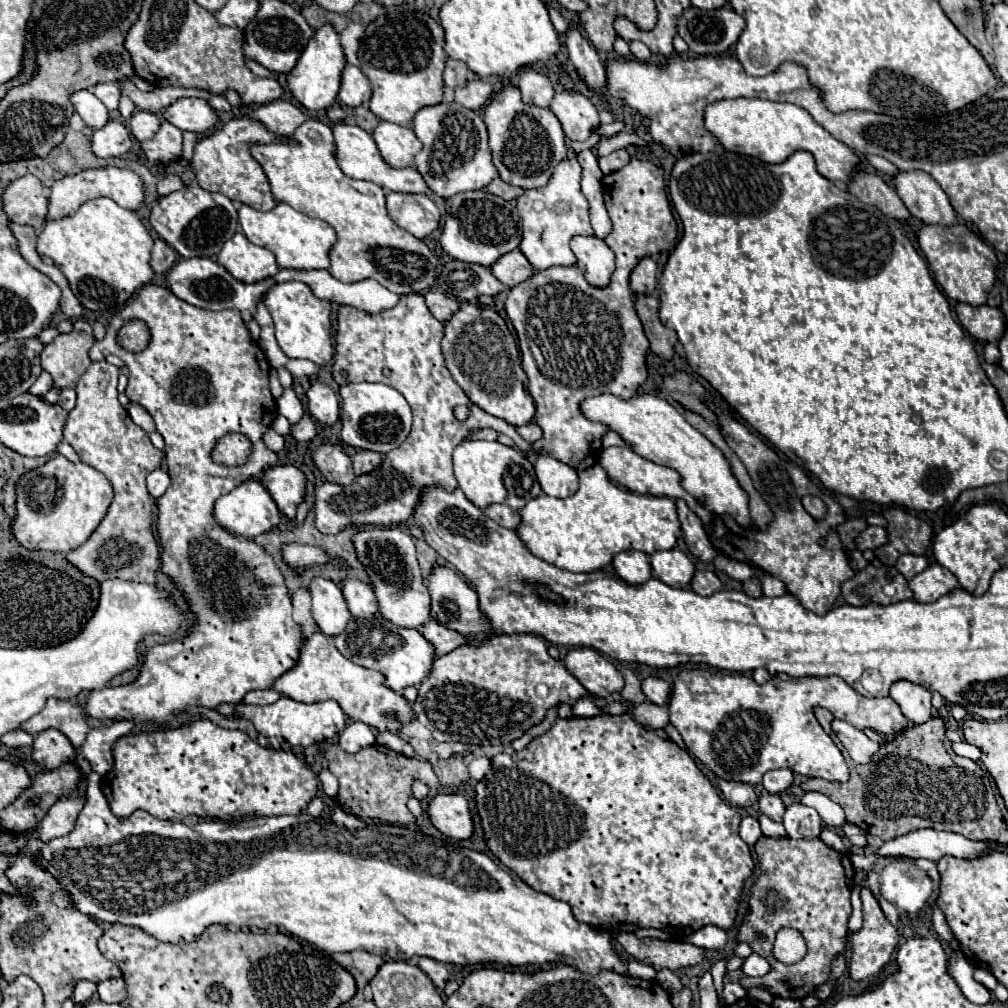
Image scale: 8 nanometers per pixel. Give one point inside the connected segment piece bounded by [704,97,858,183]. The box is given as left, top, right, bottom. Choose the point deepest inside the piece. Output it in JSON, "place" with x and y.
{"place":[770,131]}

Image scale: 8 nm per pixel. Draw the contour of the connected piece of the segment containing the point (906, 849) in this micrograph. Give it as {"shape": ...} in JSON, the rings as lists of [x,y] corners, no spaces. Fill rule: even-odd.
{"shape":[[[918,829],[908,835],[896,837],[888,843],[884,843],[878,849],[878,855],[890,855],[890,857],[910,857],[910,859],[930,859],[938,861],[944,855],[954,857],[980,857],[990,843],[984,841],[970,841],[964,835],[958,833],[946,833],[936,829]]]}

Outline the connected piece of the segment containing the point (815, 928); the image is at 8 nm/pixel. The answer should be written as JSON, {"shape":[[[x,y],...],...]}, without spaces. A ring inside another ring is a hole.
{"shape":[[[760,837],[758,843],[754,845],[754,851],[758,855],[758,863],[760,863],[760,875],[756,879],[756,883],[750,887],[750,897],[748,897],[748,907],[750,913],[744,917],[744,923],[738,929],[736,941],[744,941],[752,947],[754,953],[762,955],[772,971],[764,977],[742,977],[740,985],[744,989],[754,989],[754,987],[764,987],[768,989],[772,995],[776,997],[784,997],[784,999],[804,999],[806,995],[810,995],[812,991],[816,991],[816,987],[824,985],[830,977],[830,965],[834,961],[836,955],[842,955],[846,949],[846,941],[848,941],[848,917],[852,915],[852,905],[850,905],[850,889],[852,889],[852,879],[854,879],[854,867],[848,855],[834,851],[832,847],[828,847],[822,839],[790,839],[790,837],[780,837],[780,839],[772,839],[772,837]],[[782,927],[792,927],[798,929],[802,933],[802,937],[806,939],[808,945],[808,953],[804,955],[802,961],[794,963],[794,965],[784,965],[772,959],[772,945],[774,945],[774,935],[782,929]],[[756,933],[762,933],[766,939],[760,941],[756,937]]]}

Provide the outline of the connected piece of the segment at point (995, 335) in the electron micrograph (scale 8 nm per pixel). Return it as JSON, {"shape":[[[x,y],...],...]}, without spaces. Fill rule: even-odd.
{"shape":[[[956,303],[954,305],[956,317],[960,319],[962,327],[980,341],[998,341],[1004,333],[1004,315],[996,307],[988,305],[970,305],[970,303]]]}

